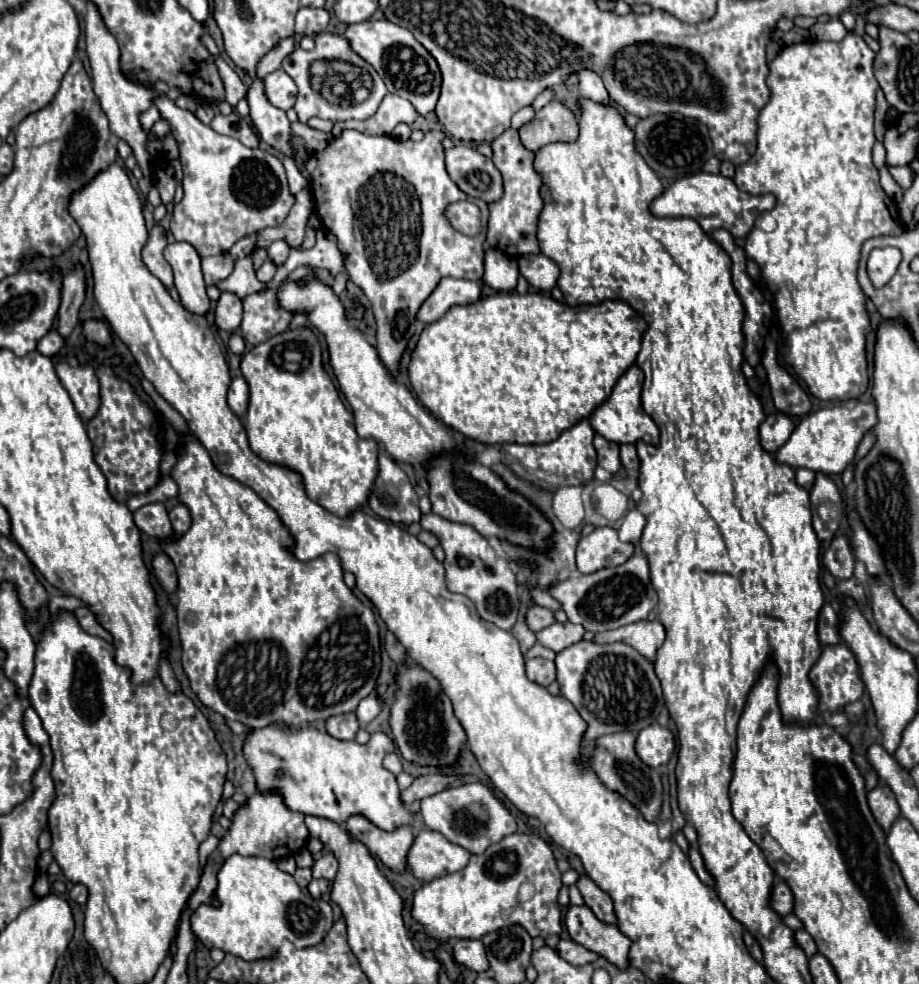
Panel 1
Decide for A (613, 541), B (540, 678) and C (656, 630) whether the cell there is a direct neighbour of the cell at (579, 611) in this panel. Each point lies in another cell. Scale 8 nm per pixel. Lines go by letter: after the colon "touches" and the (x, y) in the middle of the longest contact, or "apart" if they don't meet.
A: touches (607, 567)
B: apart
C: touches (629, 624)

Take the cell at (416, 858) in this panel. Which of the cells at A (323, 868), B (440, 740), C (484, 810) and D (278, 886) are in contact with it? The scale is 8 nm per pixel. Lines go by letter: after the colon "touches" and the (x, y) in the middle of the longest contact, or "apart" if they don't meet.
A: apart
B: apart
C: touches (446, 839)
D: apart

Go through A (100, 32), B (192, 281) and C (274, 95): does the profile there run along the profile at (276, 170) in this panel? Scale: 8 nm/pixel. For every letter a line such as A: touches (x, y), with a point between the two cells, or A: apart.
A: touches (156, 95)
B: touches (190, 244)
C: apart

